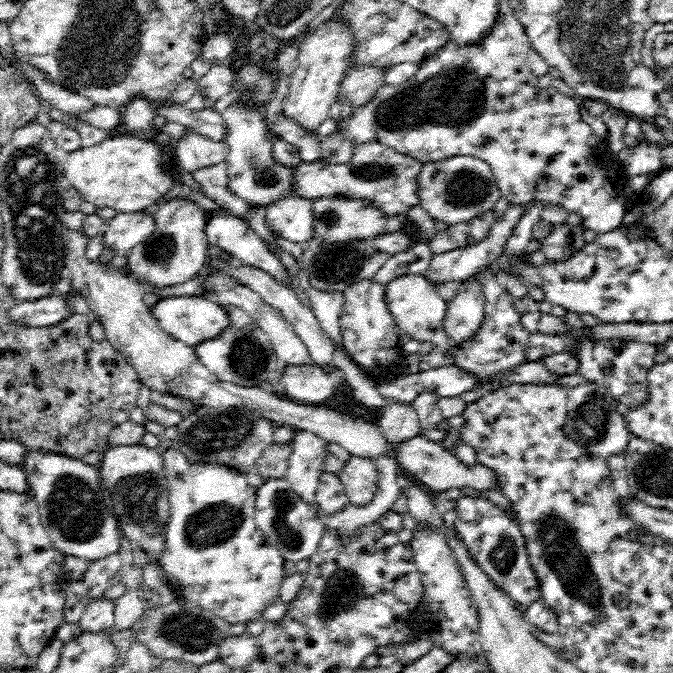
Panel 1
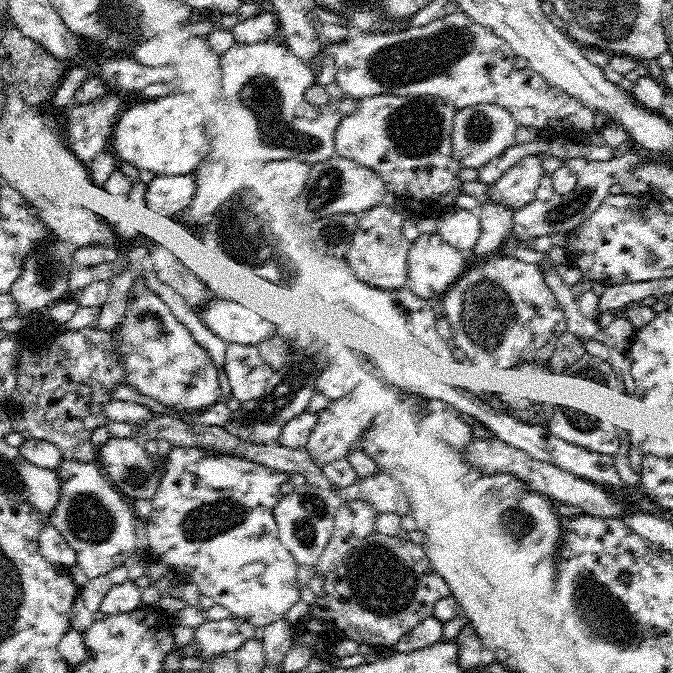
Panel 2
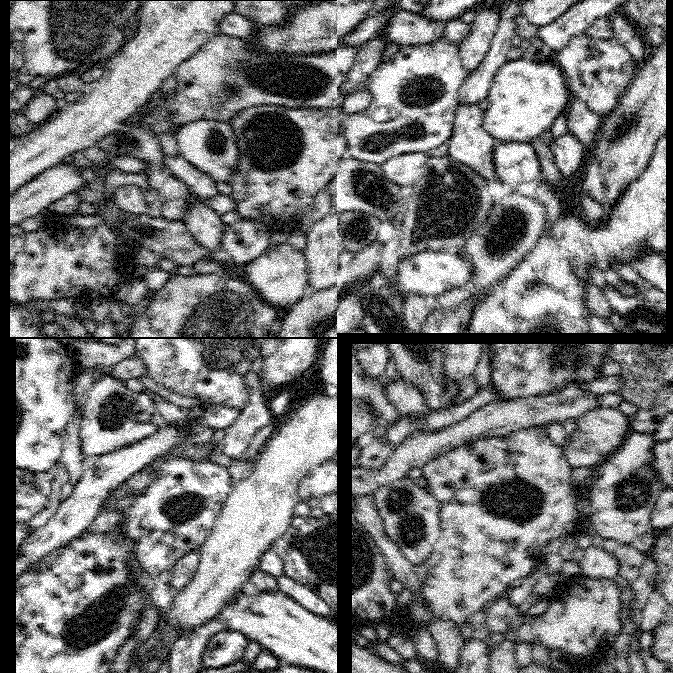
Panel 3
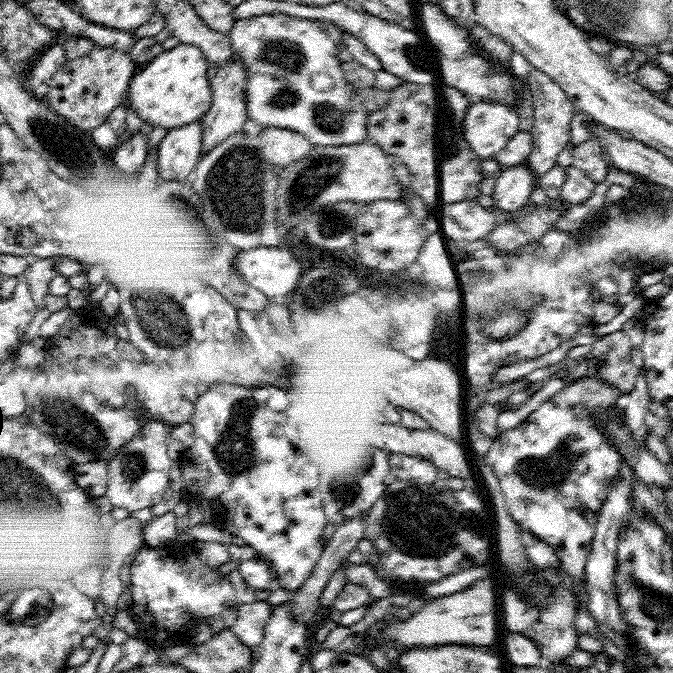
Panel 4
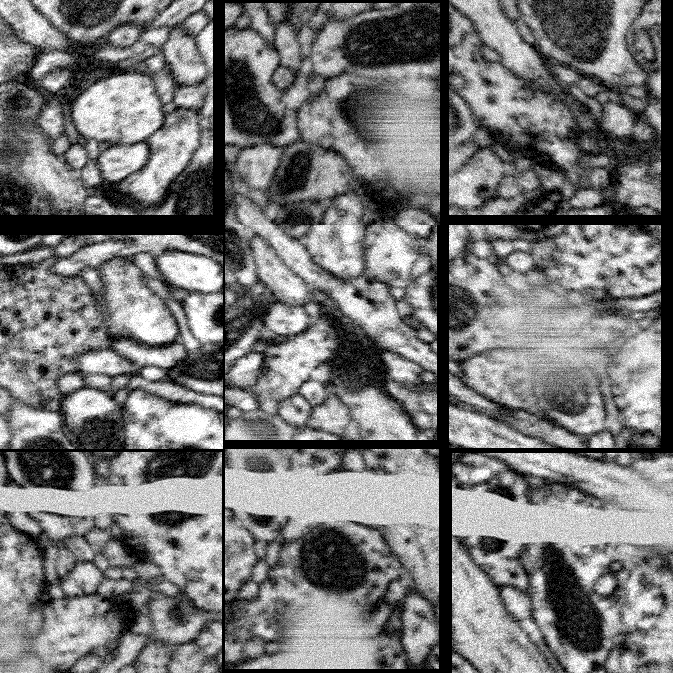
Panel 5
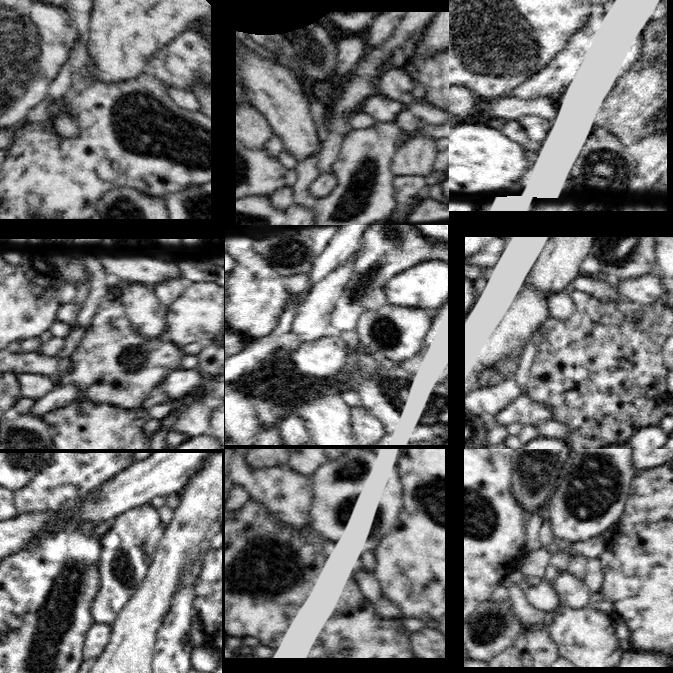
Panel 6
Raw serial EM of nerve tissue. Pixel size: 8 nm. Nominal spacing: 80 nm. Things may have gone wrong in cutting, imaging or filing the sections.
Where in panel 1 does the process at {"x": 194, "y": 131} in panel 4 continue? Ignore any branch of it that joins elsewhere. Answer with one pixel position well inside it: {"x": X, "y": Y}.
{"x": 126, "y": 230}

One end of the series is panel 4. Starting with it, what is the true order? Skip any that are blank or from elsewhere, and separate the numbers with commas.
4, 3, 2, 5, 6, 1

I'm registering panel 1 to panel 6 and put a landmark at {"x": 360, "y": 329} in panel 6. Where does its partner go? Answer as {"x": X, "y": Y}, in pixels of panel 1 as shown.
{"x": 272, "y": 358}

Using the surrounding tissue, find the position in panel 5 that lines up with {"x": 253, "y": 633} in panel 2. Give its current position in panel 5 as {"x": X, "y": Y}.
{"x": 217, "y": 621}

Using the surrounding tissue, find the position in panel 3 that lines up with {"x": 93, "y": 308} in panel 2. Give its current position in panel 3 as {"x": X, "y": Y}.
{"x": 595, "y": 284}

